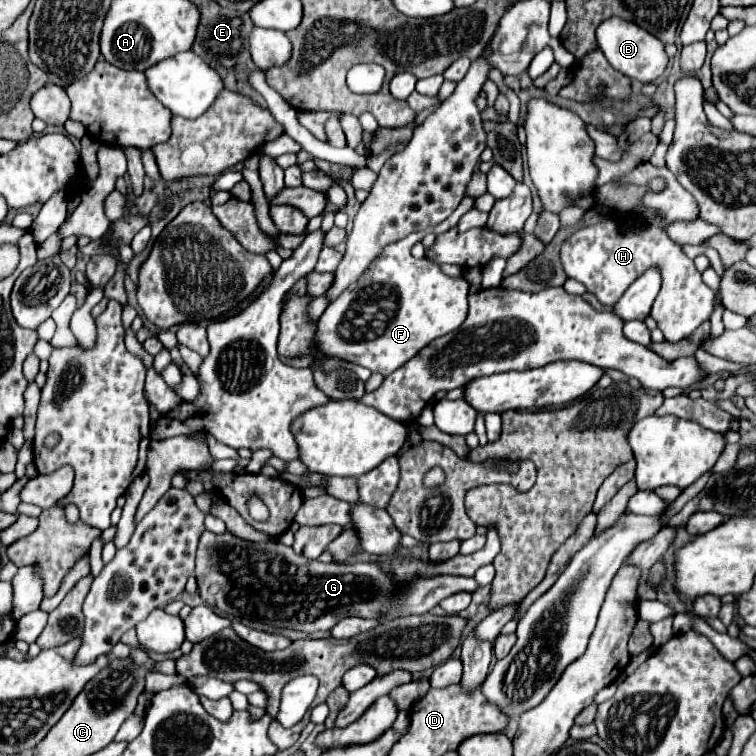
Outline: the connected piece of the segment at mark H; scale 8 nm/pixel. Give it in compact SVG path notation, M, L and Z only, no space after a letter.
M604 221L586 229L576 231L560 249L560 259L566 275L586 285L590 293L598 297L604 305L616 305L624 291L634 279L638 279L648 267L658 267L662 271L662 289L652 305L652 317L658 321L666 341L678 343L710 319L714 311L716 295L702 281L692 259L688 259L680 245L674 243L662 229L654 225L634 227L632 231L618 231L618 221Z

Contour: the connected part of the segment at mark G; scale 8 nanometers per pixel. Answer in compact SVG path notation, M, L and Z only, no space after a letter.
M204 531L200 537L198 553L196 553L196 579L198 579L198 593L202 601L216 611L244 621L258 621L274 629L294 629L304 633L314 631L328 631L338 621L346 617L364 617L364 619L394 619L394 617L406 617L414 613L426 613L432 607L436 607L444 597L456 593L456 591L470 591L474 593L478 589L476 581L472 577L452 577L452 575L440 575L432 579L416 579L412 585L402 585L394 579L394 575L378 569L376 563L320 563L310 561L302 555L296 555L292 547L286 547L282 543L270 541L270 543L252 543L238 539L232 533L210 533Z

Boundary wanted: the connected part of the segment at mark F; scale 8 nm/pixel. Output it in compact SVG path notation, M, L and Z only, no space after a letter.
M464 197L458 209L438 227L416 231L388 245L364 271L360 287L344 291L318 319L316 347L324 355L346 359L386 377L414 357L434 337L442 337L458 329L468 313L468 281L448 277L436 265L414 259L410 249L422 241L422 235L439 235L456 227L462 215L470 209L474 209L474 197Z

